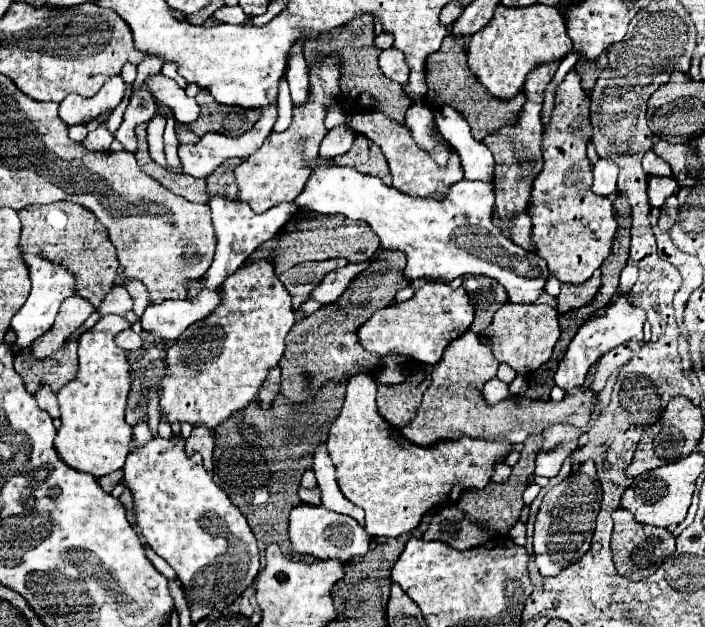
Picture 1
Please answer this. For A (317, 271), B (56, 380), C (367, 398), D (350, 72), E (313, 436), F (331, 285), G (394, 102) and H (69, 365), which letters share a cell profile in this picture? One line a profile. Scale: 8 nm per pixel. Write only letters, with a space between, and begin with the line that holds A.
A
B H
C
D G
E
F

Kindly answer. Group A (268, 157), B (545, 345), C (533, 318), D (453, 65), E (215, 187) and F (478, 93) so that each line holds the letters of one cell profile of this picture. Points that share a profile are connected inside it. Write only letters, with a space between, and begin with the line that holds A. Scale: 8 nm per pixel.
A
B C
D F
E

